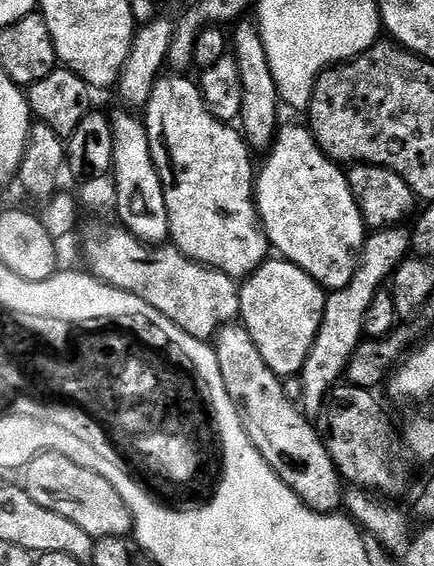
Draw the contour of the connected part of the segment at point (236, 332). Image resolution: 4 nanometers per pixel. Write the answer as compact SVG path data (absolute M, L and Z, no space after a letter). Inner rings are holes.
M233 322L224 325L216 333L215 344L214 364L222 370L222 379L226 390L233 403L239 408L240 416L244 421L244 429L251 438L252 444L260 451L262 458L266 458L268 465L276 471L278 478L282 478L282 482L286 482L286 486L290 486L290 490L294 490L294 494L298 494L302 503L310 506L315 512L335 513L342 504L342 488L336 485L338 482L341 483L342 477L337 472L326 446L320 441L320 433L309 421L307 424L296 413L294 405L288 404L287 398L284 397L284 388L280 385L283 384L281 377L275 376L270 370L270 366L266 366L266 362L262 362L262 354L258 354L258 346L254 346L254 338L250 338L243 323Z

